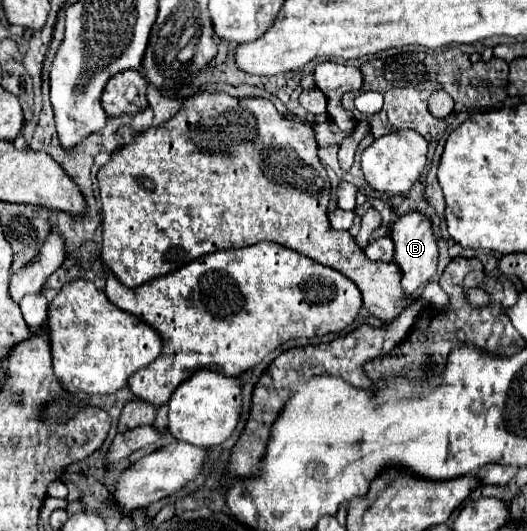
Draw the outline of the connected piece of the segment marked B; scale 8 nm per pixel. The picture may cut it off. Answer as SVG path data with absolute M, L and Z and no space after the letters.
M418 209L398 217L392 227L392 241L394 241L394 263L402 269L404 275L402 289L406 295L412 295L420 287L420 283L430 281L438 269L438 243L434 237L430 217L420 213Z

